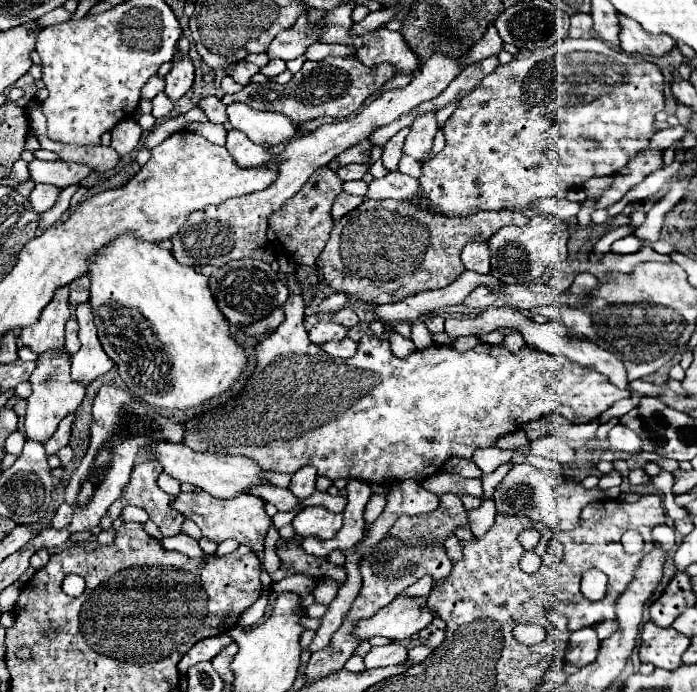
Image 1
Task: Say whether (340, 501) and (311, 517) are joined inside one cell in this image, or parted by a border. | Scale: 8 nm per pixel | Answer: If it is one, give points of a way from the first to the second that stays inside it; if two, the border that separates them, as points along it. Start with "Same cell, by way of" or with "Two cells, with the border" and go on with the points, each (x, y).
Two cells, with the border (303, 509), (309, 507), (321, 507), (329, 510), (330, 512), (334, 512), (335, 514), (342, 513)

